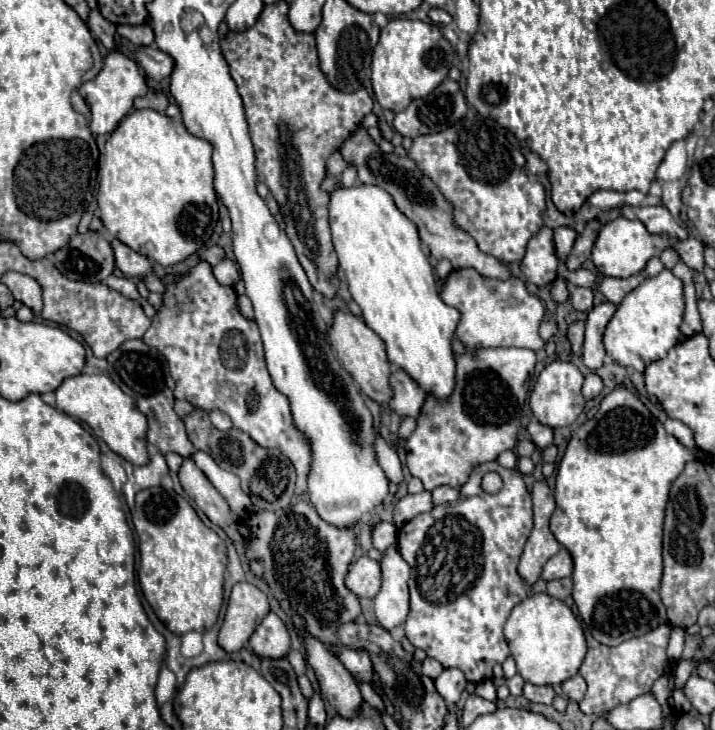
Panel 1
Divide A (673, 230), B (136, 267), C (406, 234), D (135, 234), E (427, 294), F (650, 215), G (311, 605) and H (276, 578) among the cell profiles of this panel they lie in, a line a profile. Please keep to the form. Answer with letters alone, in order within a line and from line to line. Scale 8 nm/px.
A F
B
C E
D
G H

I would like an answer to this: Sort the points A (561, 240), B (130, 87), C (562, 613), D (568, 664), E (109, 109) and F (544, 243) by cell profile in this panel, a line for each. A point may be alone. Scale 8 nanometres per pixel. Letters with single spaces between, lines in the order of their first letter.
A
B E
C D
F

